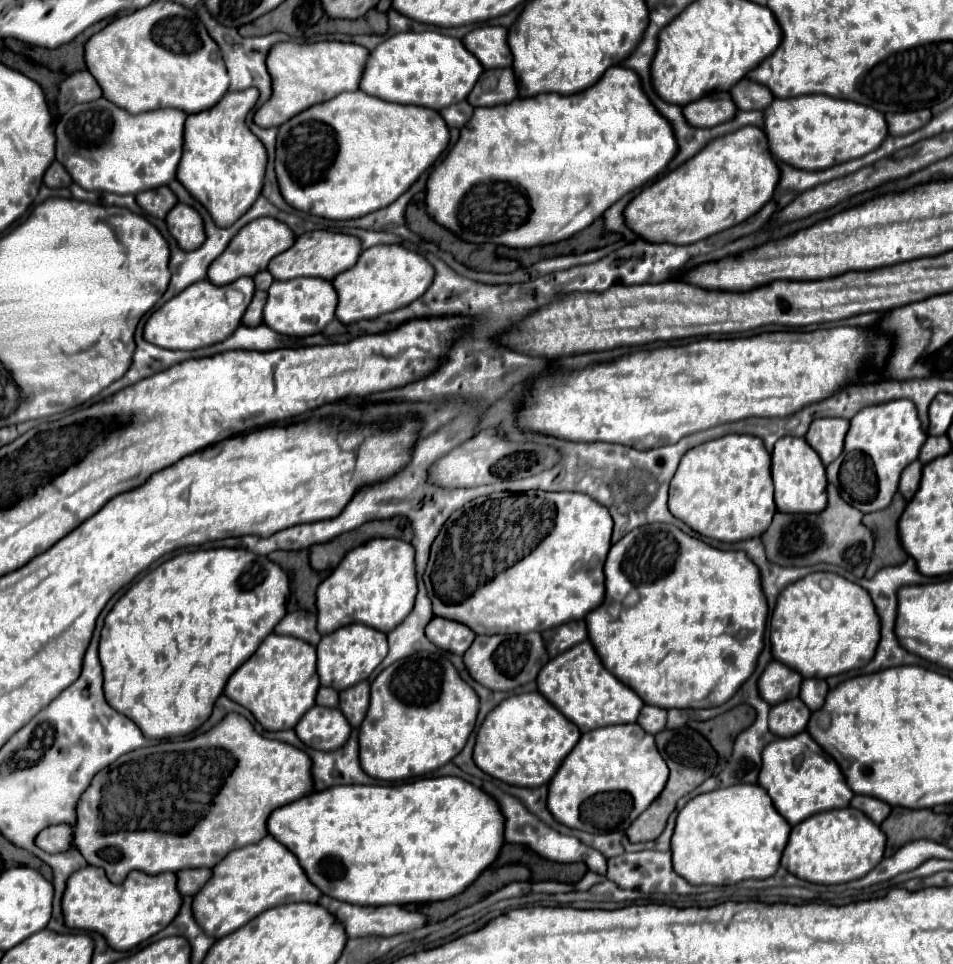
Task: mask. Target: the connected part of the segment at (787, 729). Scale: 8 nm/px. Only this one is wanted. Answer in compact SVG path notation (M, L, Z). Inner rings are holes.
M800 698L784 700L770 708L768 726L774 736L794 736L806 730L810 720L810 710Z

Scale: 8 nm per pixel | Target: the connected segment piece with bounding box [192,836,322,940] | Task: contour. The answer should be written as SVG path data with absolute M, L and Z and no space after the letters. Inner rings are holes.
M264 836L256 844L234 848L220 864L212 868L210 880L192 900L192 912L198 926L208 936L218 940L268 908L286 902L316 902L318 896L322 894L318 888L314 888L314 884L310 884L302 866L298 864L298 858L290 856L286 846L272 836Z

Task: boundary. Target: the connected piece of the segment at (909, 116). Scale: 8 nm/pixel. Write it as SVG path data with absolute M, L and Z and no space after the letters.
M924 108L922 112L896 112L896 114L886 114L886 124L888 124L888 134L890 136L906 136L926 124L930 120L932 112Z

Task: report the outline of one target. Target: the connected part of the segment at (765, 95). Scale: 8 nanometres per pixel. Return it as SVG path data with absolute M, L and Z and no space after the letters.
M746 78L732 86L730 96L738 110L764 110L774 100L766 86L750 82Z

